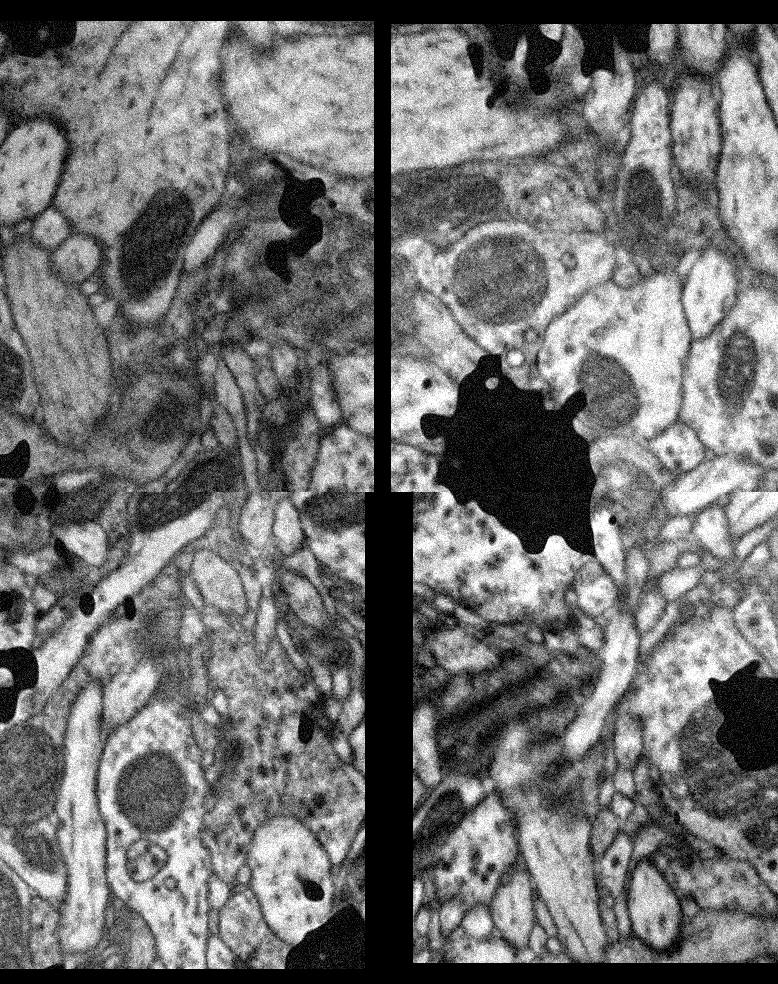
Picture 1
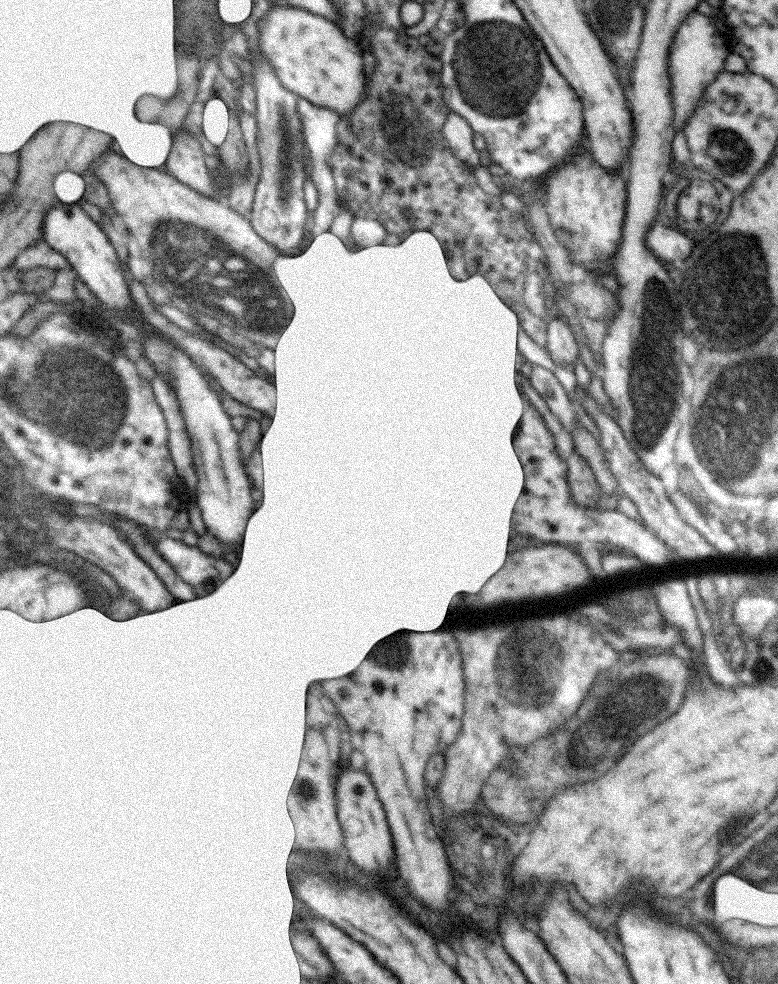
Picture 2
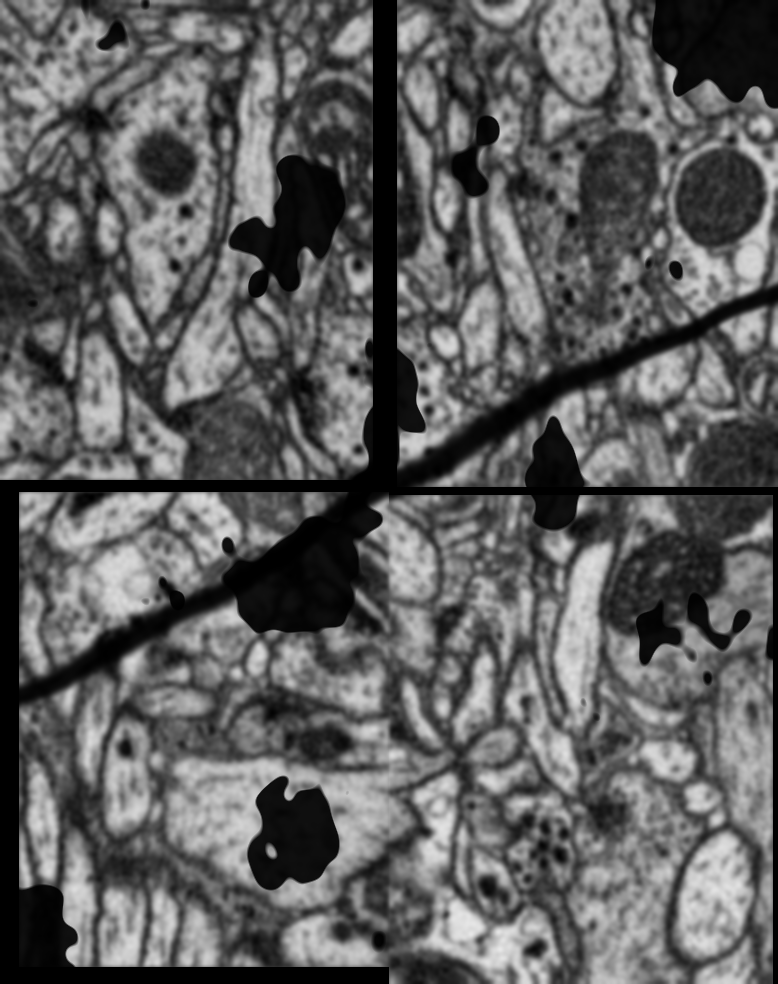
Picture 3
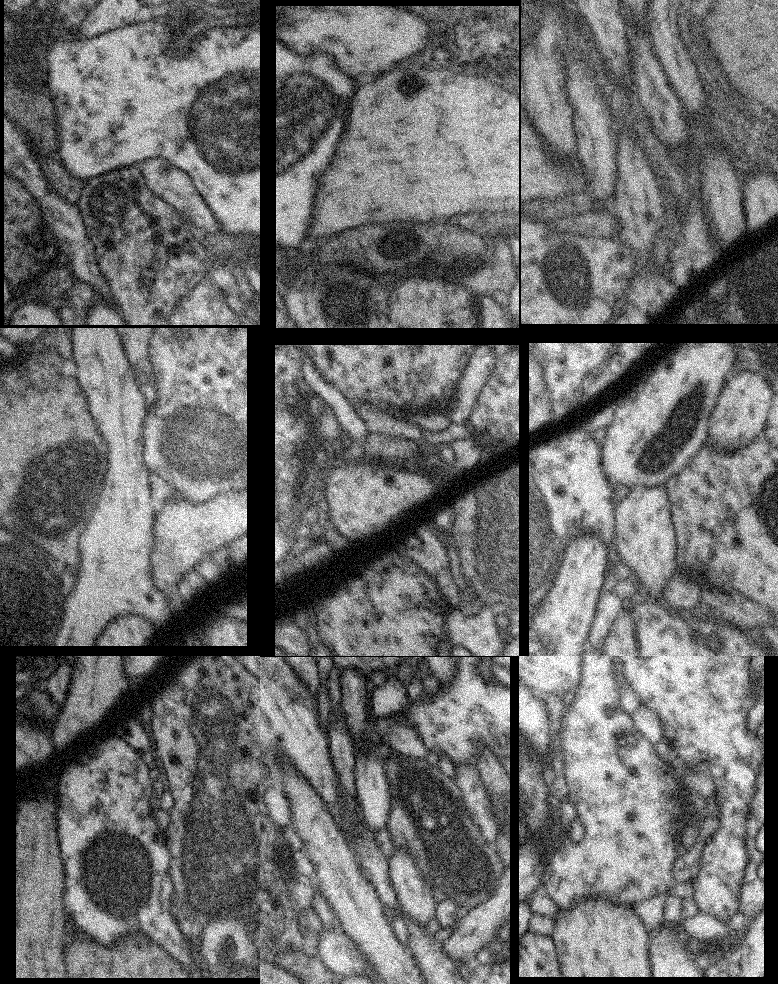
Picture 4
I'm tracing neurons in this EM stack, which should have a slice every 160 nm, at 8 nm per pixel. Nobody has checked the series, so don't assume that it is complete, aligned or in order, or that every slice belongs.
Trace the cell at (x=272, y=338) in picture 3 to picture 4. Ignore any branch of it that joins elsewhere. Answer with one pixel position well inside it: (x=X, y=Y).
(x=555, y=668)

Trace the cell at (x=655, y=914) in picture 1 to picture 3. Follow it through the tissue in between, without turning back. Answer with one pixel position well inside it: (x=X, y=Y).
(x=209, y=350)

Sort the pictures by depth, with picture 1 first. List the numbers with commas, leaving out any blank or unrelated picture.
1, 2, 3, 4

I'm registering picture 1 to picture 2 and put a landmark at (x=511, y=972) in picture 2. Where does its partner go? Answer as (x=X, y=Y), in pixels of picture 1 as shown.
(x=670, y=57)

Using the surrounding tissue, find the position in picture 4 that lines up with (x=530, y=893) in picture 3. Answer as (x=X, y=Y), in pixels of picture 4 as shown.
(x=126, y=174)

